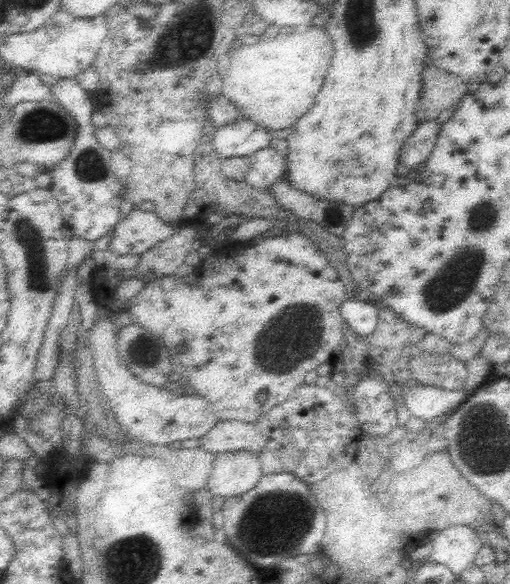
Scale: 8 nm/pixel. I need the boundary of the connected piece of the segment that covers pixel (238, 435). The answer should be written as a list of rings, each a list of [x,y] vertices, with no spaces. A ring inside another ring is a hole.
[[[219,420],[198,438],[198,445],[203,450],[216,454],[244,450],[257,455],[266,446],[266,442],[254,423]]]

